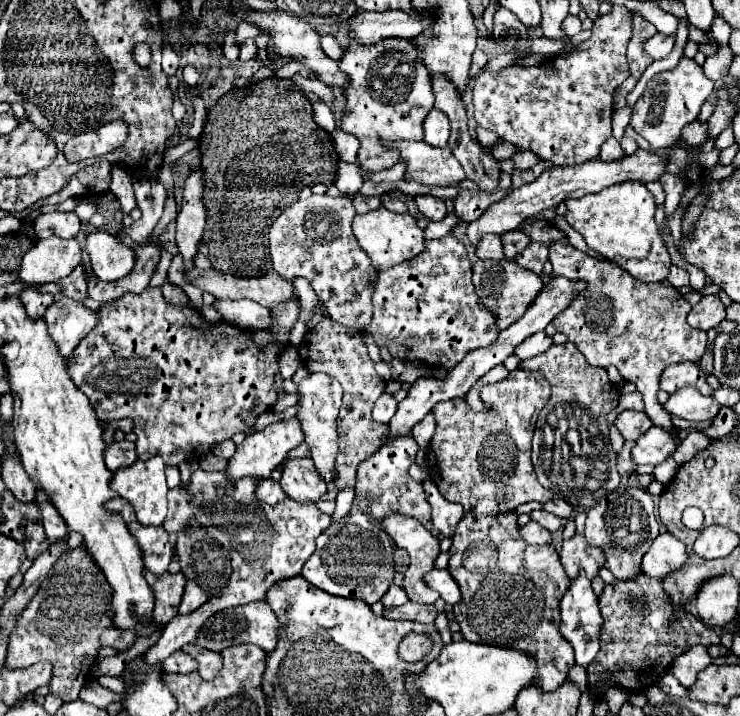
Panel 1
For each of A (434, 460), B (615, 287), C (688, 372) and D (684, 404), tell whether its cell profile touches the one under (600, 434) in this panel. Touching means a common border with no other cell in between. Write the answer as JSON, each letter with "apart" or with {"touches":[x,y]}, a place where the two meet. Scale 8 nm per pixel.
{"A":{"touches":[533,433]},"B":{"touches":[584,356]},"C":"apart","D":"apart"}

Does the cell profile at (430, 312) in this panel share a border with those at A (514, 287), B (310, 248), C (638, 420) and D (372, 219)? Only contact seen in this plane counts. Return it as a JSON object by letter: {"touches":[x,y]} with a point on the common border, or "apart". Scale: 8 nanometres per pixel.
{"A":{"touches":[482,302]},"B":{"touches":[372,301]},"C":"apart","D":{"touches":[406,260]}}

